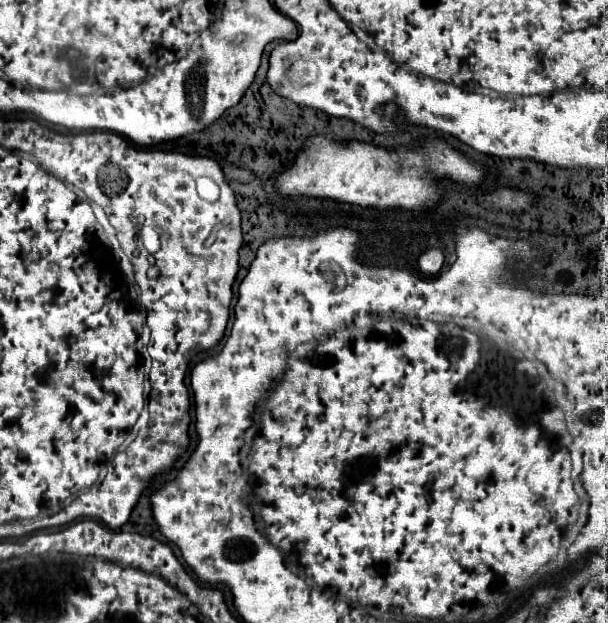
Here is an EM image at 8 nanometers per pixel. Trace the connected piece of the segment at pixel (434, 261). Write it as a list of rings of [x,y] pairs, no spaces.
[[[430,248],[426,250],[426,254],[422,252],[418,256],[418,266],[420,271],[424,274],[436,274],[439,273],[444,264],[444,254],[442,250],[438,248]]]

